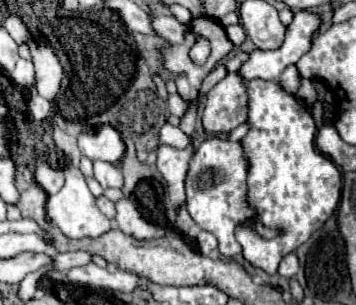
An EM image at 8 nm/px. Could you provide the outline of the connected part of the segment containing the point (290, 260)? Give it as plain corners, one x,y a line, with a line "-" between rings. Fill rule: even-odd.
291,253
291,255
285,255
283,261
279,263
279,275
281,275
281,277
291,279
291,277
295,277
297,269
299,269
299,259
297,259
293,253

